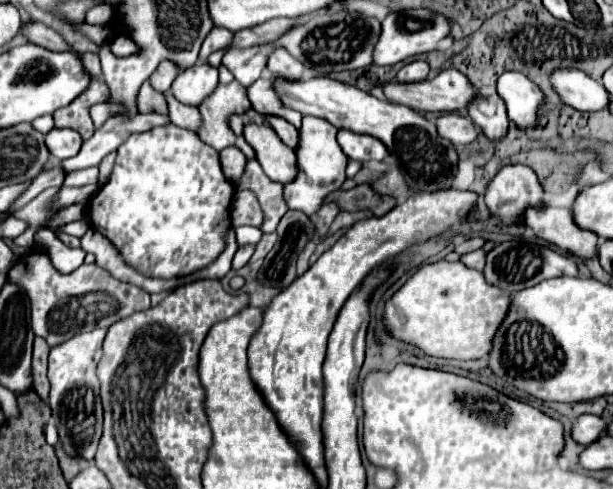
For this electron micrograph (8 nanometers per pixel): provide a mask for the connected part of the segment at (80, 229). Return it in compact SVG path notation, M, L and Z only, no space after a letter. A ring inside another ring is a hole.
M72 222L72 224L66 224L66 226L62 226L62 228L58 228L58 230L62 230L62 232L66 232L66 234L70 234L70 236L76 236L76 238L82 238L82 236L86 234L86 230L88 230L88 226L86 226L84 222Z

